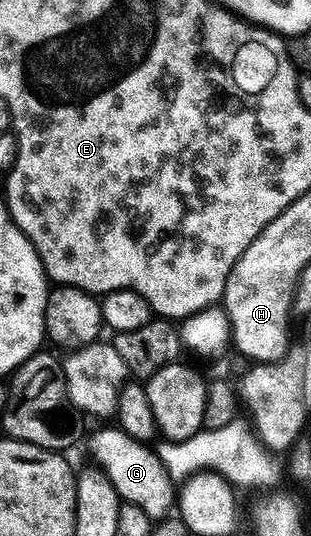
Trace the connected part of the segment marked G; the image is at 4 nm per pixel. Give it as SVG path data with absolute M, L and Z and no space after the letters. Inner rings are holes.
M98 429L90 437L90 453L94 456L93 464L97 466L107 479L116 487L119 498L125 504L140 507L144 515L152 519L162 519L173 508L176 491L170 480L164 463L157 452L149 444L132 439L123 429Z

